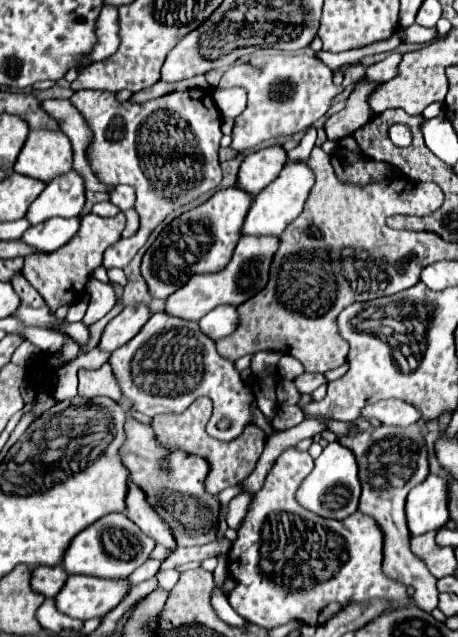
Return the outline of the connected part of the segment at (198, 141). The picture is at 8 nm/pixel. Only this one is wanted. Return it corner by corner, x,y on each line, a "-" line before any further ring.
75,91
71,103
91,131
87,159
95,177
111,187
119,183
131,185
137,193
135,211
141,217
139,231
129,239
119,239
103,253
105,269
123,269
169,213
221,183
221,113
215,109
213,99
201,91
175,91
141,105
119,103
111,91

